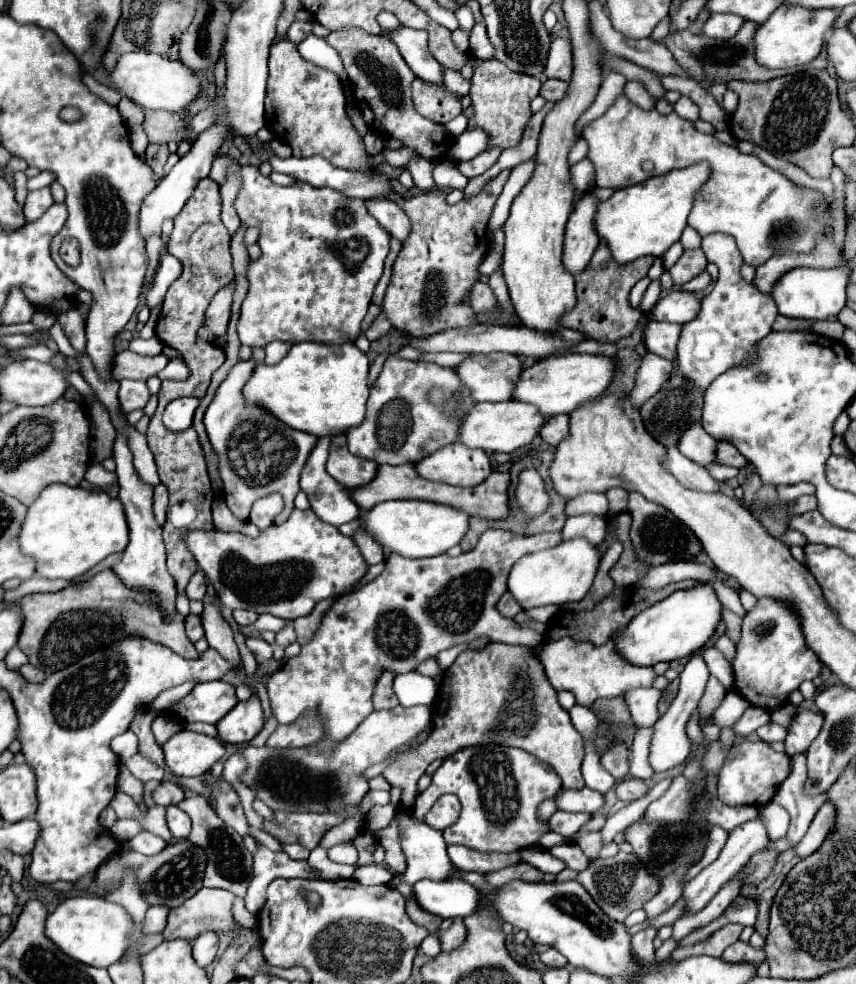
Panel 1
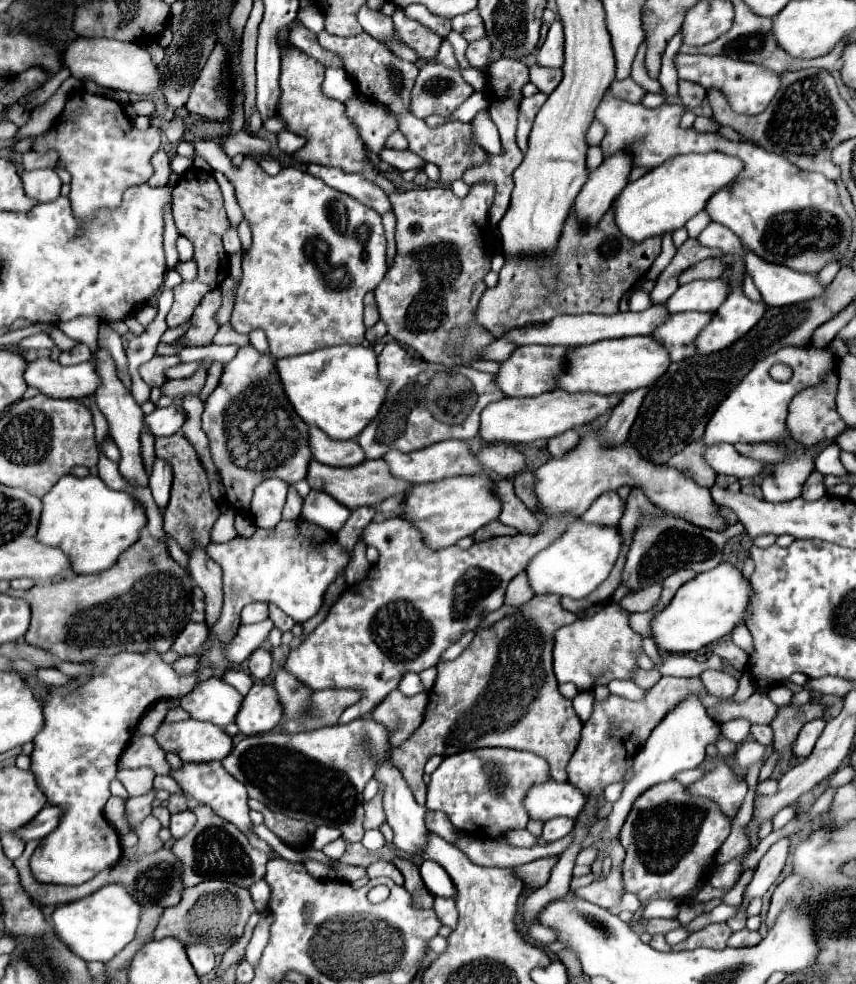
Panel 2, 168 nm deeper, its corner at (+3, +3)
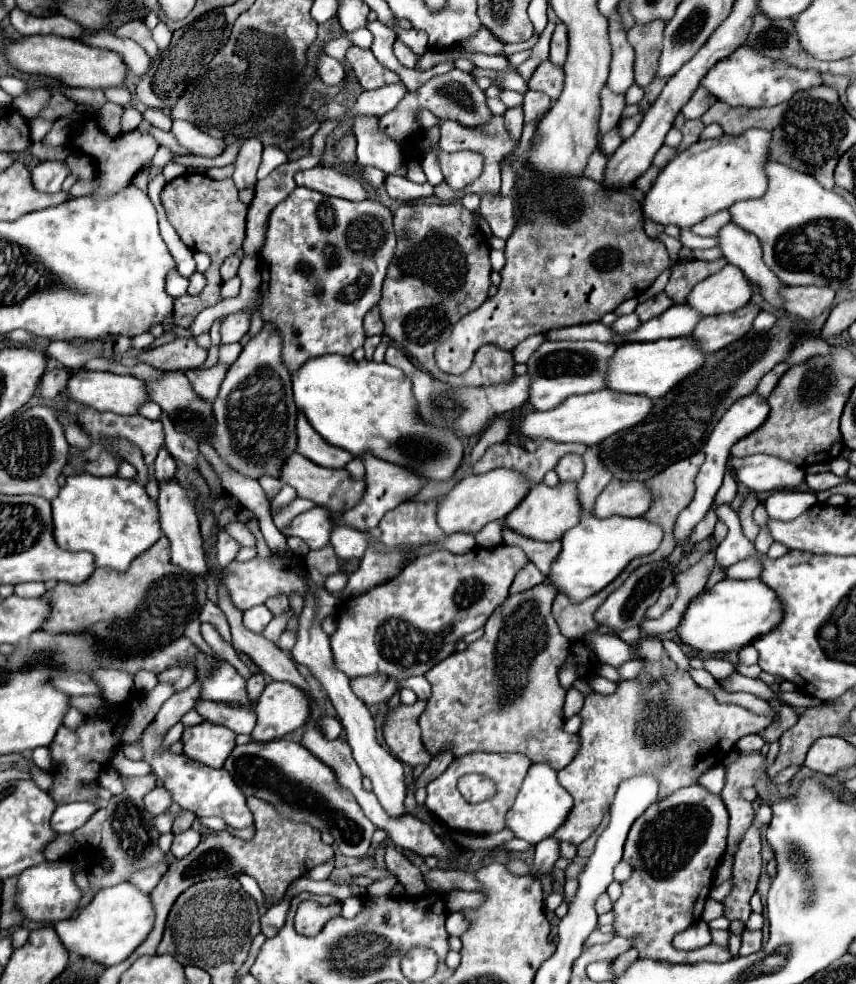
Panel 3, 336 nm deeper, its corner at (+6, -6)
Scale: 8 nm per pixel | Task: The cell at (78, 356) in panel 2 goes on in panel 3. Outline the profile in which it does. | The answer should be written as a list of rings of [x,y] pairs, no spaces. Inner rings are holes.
[[[52,370],[48,374],[42,376],[42,398],[46,400],[52,400],[56,398],[64,388],[66,388],[66,382],[68,382],[68,372],[66,370]]]

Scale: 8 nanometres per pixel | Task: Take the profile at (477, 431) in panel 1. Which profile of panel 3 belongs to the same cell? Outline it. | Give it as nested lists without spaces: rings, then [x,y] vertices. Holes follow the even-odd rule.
[[[600,390],[600,392],[590,392],[582,396],[570,396],[564,404],[546,410],[546,412],[524,412],[516,426],[524,438],[552,438],[556,442],[580,442],[586,446],[594,446],[600,440],[624,430],[636,426],[644,416],[648,416],[654,408],[656,400],[640,394],[626,394],[626,392],[612,392]]]

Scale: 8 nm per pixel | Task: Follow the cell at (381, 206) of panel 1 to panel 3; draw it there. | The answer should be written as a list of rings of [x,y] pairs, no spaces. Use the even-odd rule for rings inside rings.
[[[316,166],[310,170],[300,170],[294,174],[294,180],[298,186],[312,188],[326,196],[338,196],[346,200],[368,200],[368,194],[356,176],[340,174],[334,168]]]

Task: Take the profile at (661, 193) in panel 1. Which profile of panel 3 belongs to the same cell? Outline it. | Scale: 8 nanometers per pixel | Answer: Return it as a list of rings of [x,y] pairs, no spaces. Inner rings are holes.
[[[752,128],[740,136],[720,136],[714,140],[698,140],[680,152],[660,172],[654,186],[648,190],[642,214],[658,224],[676,224],[678,228],[690,228],[702,222],[706,216],[730,208],[734,202],[746,198],[760,198],[768,188],[764,172],[770,160],[768,148],[772,134],[768,130]]]

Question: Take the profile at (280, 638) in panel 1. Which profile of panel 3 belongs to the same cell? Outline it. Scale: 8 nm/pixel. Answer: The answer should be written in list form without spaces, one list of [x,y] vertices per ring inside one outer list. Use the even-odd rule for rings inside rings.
[[[274,596],[274,598],[268,598],[268,600],[266,600],[266,606],[268,606],[268,610],[270,610],[274,616],[278,616],[278,614],[282,614],[282,612],[288,610],[290,602],[288,602],[286,596]]]

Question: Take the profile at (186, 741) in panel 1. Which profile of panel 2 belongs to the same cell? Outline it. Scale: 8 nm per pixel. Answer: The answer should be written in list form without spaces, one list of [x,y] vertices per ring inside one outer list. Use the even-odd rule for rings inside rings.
[[[195,719],[161,723],[153,737],[163,751],[177,753],[183,763],[221,761],[233,747],[233,739],[221,727]]]

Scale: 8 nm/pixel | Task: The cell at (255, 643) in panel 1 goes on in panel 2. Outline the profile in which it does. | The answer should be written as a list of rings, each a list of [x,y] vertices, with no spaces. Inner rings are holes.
[[[257,647],[249,657],[249,671],[257,679],[267,679],[271,673],[271,651]]]

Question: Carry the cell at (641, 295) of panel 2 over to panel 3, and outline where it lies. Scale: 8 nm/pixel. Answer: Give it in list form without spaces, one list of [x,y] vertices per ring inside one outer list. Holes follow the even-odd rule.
[[[628,314],[628,316],[620,316],[614,320],[612,330],[620,332],[620,336],[624,336],[624,332],[634,332],[640,326],[640,320],[636,314]]]

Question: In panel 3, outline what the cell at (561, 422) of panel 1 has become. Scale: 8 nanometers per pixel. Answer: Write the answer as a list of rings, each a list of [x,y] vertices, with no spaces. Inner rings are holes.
[[[566,454],[558,466],[556,466],[556,474],[560,476],[560,480],[566,480],[566,482],[578,482],[584,474],[584,460],[582,456],[576,456],[576,454]]]

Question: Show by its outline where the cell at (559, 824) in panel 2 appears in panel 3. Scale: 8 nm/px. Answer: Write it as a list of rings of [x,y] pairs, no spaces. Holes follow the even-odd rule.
[[[546,838],[536,844],[534,854],[534,870],[540,874],[548,874],[554,870],[554,862],[560,858],[560,842],[554,838]]]

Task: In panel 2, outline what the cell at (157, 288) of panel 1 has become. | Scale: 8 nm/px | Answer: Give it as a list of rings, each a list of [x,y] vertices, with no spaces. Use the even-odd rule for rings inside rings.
[[[193,261],[177,263],[177,265],[175,265],[175,271],[177,271],[183,279],[195,279],[195,275],[197,275],[197,265],[195,265]]]

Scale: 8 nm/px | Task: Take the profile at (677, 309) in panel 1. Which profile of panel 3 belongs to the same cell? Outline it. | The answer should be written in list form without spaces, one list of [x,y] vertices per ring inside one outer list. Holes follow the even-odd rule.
[[[726,264],[720,272],[694,286],[688,304],[704,316],[734,312],[750,302],[752,290],[750,280],[734,264]]]

